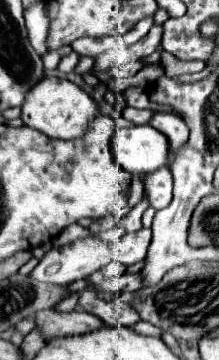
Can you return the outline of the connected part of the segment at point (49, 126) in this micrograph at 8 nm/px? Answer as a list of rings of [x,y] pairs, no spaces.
[[[44,77],[36,87],[32,87],[32,91],[28,93],[28,99],[24,101],[24,107],[22,107],[24,125],[38,129],[52,139],[82,137],[90,129],[90,123],[100,115],[102,113],[100,113],[98,103],[88,93],[84,93],[72,81],[60,79],[60,77]]]

